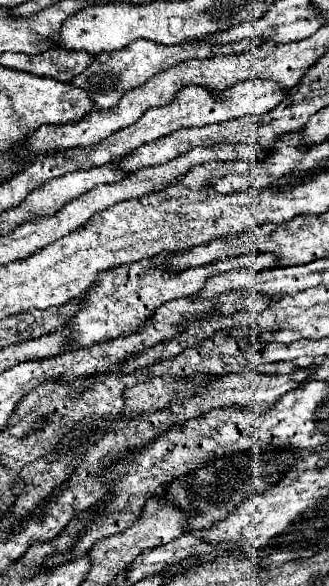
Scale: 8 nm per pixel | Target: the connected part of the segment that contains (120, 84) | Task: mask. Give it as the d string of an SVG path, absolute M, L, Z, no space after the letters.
M138 39L134 41L130 47L126 49L118 49L118 51L106 51L106 53L98 53L92 61L90 67L86 67L78 77L72 79L74 87L80 87L88 93L88 97L94 103L94 109L108 109L118 105L118 101L122 99L124 93L128 93L130 89L142 87L146 81L150 81L150 77L182 63L182 61L190 61L190 59L208 59L214 55L222 55L222 45L206 45L204 41L190 41L190 43L180 43L180 45L158 45L152 43L148 39Z

